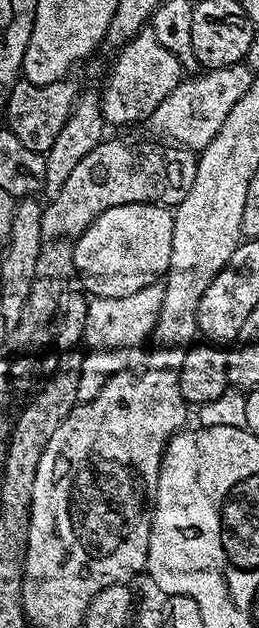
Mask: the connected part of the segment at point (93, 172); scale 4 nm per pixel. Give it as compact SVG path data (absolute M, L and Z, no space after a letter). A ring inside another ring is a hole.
M105 140L100 142L98 148L90 152L90 156L84 157L74 167L74 172L70 172L66 184L62 184L59 192L47 199L48 202L44 206L40 221L45 239L75 240L82 232L86 232L86 228L90 228L94 220L98 220L98 216L102 216L102 212L110 208L118 208L122 204L149 202L152 206L175 208L182 200L186 200L186 192L194 188L197 155L185 146L165 144L160 140L151 141L111 142L111 140Z

